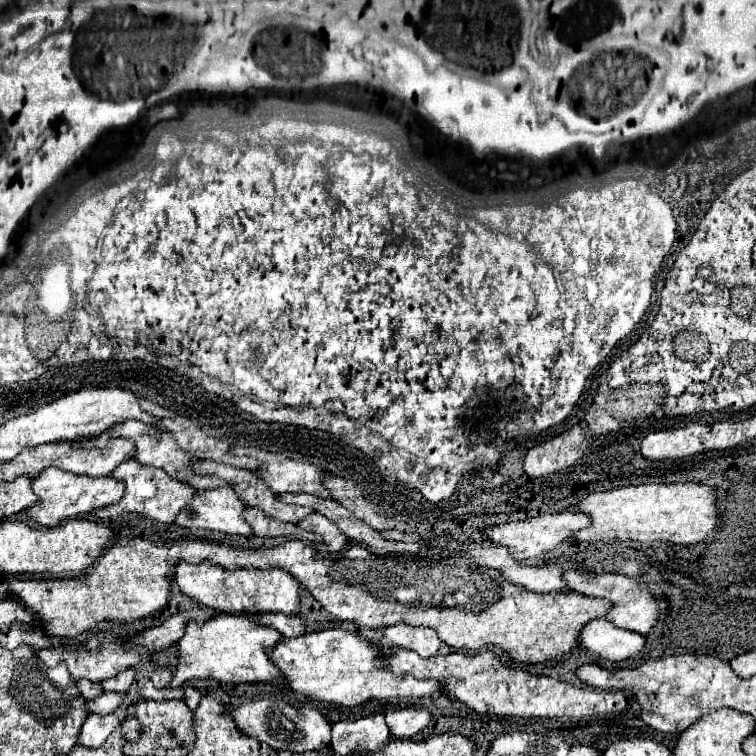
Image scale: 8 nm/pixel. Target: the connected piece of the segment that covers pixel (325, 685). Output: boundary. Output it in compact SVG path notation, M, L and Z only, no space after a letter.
M324 630L304 638L284 638L278 646L268 650L268 656L280 668L288 690L350 708L372 698L420 698L442 690L438 682L432 680L416 680L410 674L390 674L382 668L380 650L348 630Z

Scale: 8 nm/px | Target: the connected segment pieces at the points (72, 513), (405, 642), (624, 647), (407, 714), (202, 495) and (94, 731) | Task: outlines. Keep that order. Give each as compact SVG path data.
M54 468L42 470L42 474L34 476L32 490L34 490L34 494L38 494L38 502L34 502L34 506L30 506L26 510L26 514L30 520L38 522L40 526L48 526L48 528L58 526L58 522L62 522L62 520L88 514L94 508L114 504L124 494L122 482L112 480L110 476L78 478L76 474L66 474L66 470L54 470Z
M404 622L394 624L384 630L384 638L392 646L400 646L406 650L414 650L420 656L432 656L440 648L440 638L432 628L414 628Z
M594 618L582 626L580 642L600 658L622 662L630 656L640 654L646 640L638 632L614 628L614 624L606 622L606 618Z
M400 708L400 710L392 710L386 714L386 722L392 730L394 738L400 740L408 740L414 734L422 732L426 726L430 726L432 722L432 714L424 708L414 710L414 708Z
M230 486L200 490L178 512L176 524L184 528L206 528L222 534L250 536L252 530L242 518L242 502L238 502Z
M88 714L86 722L82 724L80 736L78 736L78 744L88 746L88 748L100 746L102 742L106 742L110 732L114 732L118 728L118 724L120 724L120 720L116 714L108 714L108 716Z

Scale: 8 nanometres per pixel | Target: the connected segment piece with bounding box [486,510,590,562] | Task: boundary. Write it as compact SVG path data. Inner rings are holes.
M558 512L558 514L540 514L536 518L528 518L528 520L518 520L518 522L506 522L506 524L498 524L494 528L486 530L486 538L498 546L506 546L512 554L514 560L526 560L526 558L534 558L540 556L542 552L548 552L552 548L556 548L560 542L568 540L572 534L576 534L578 530L590 526L590 516L582 514L582 512Z

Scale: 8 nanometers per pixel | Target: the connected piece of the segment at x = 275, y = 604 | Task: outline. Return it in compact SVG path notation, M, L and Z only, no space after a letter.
M179 562L175 568L174 582L184 594L188 594L198 604L228 614L282 612L288 616L296 616L300 608L300 582L282 570L238 570L234 574L226 574L226 570L210 562Z

